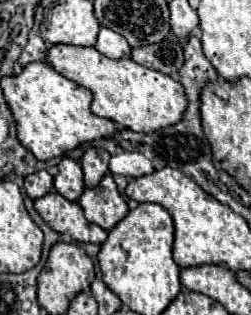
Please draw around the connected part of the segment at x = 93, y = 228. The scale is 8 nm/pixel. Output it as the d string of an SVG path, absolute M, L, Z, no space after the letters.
M47 193L35 201L37 213L57 233L69 233L77 243L105 243L107 231L85 219L83 209L75 201L67 201L59 193Z

